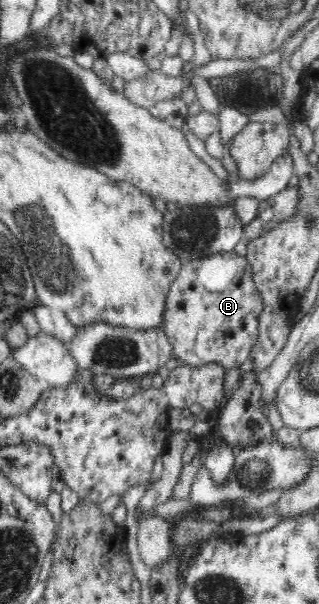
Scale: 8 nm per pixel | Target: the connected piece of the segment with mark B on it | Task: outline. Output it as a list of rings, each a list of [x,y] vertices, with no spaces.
[[[233,250],[184,260],[166,302],[161,327],[180,364],[200,367],[214,363],[230,371],[240,368],[251,357],[258,339],[258,317],[263,300],[245,257]]]

